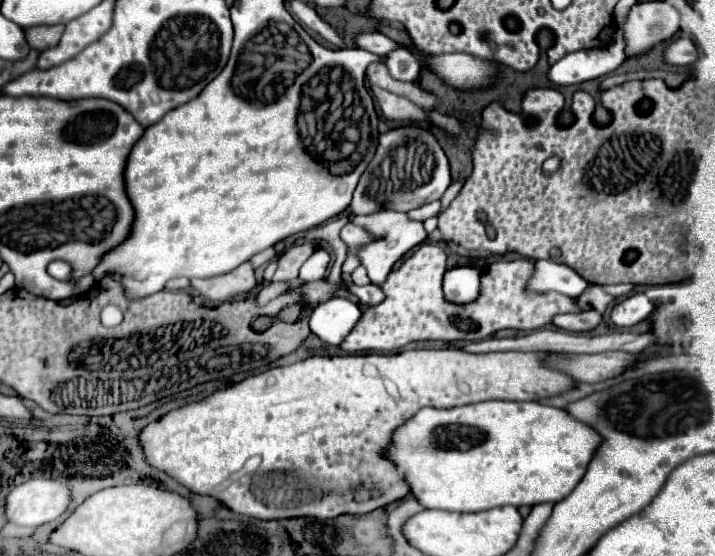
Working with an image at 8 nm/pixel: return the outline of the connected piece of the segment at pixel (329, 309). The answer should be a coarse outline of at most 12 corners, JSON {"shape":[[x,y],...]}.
{"shape":[[330,298],[310,318],[326,344],[340,344],[360,312],[348,298]]}

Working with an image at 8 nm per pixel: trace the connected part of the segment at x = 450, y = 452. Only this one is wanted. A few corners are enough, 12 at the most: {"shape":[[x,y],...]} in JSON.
{"shape":[[420,408],[384,456],[424,508],[566,498],[600,436],[562,408]]}

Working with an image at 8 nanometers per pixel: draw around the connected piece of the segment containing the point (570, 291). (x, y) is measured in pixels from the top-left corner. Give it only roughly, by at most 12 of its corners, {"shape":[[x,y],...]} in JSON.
{"shape":[[538,260],[532,290],[578,298],[588,282],[564,264]]}

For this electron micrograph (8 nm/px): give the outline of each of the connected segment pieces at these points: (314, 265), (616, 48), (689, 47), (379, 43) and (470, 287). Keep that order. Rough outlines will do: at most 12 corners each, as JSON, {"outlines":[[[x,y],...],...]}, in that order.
{"outlines":[[[326,250],[314,252],[302,266],[304,282],[324,278],[330,256]],[[618,30],[604,48],[578,50],[550,66],[558,86],[614,72],[626,60]],[[678,38],[664,48],[668,66],[696,62],[698,50],[690,38]],[[380,32],[356,36],[360,48],[382,58],[402,46]],[[472,266],[444,274],[450,302],[472,302],[480,292],[480,272]]]}

